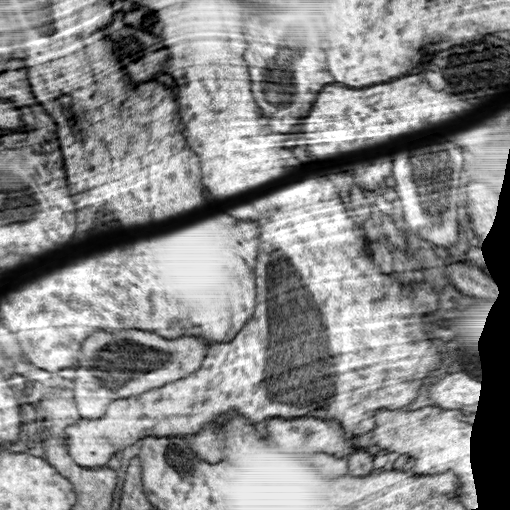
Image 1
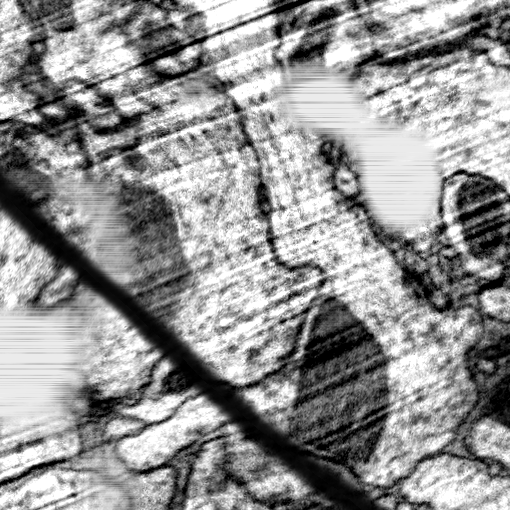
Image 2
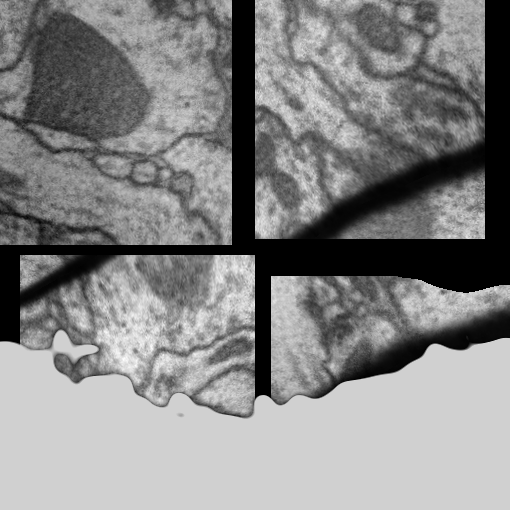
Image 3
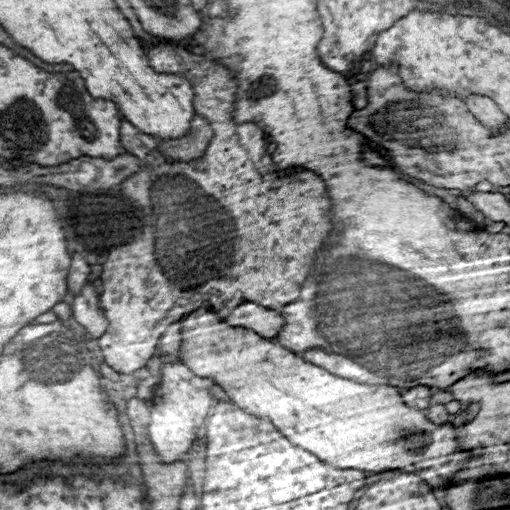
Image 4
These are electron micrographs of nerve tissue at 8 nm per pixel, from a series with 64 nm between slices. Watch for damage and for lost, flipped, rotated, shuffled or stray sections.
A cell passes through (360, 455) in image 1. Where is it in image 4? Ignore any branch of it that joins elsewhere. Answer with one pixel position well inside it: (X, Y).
(438, 414)

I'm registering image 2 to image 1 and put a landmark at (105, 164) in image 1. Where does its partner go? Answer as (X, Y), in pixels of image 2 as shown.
(146, 143)

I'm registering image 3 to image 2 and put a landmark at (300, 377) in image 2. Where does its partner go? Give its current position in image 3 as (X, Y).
(35, 68)

